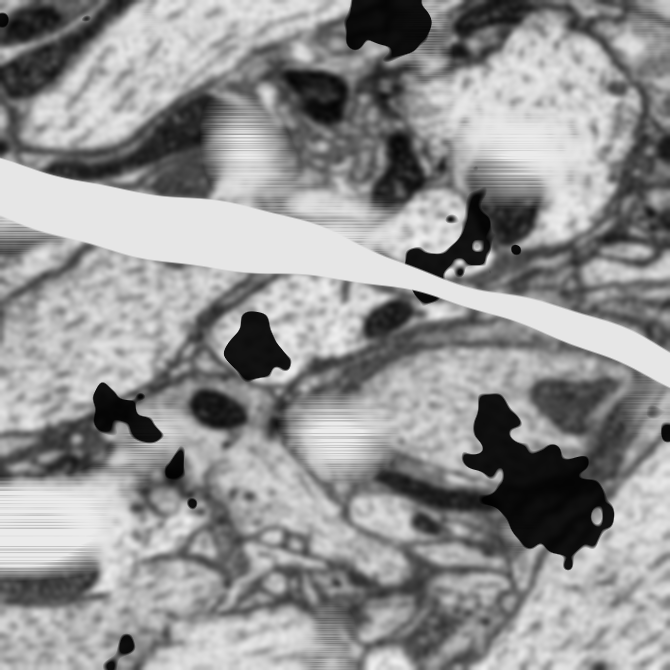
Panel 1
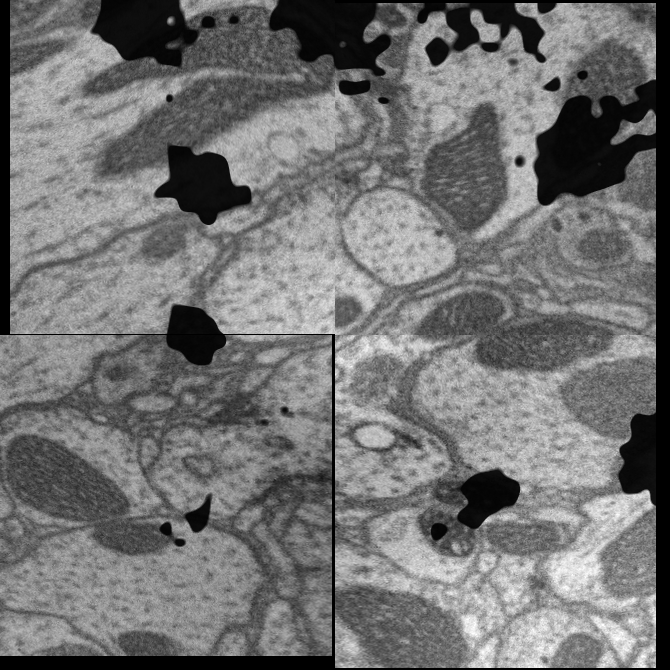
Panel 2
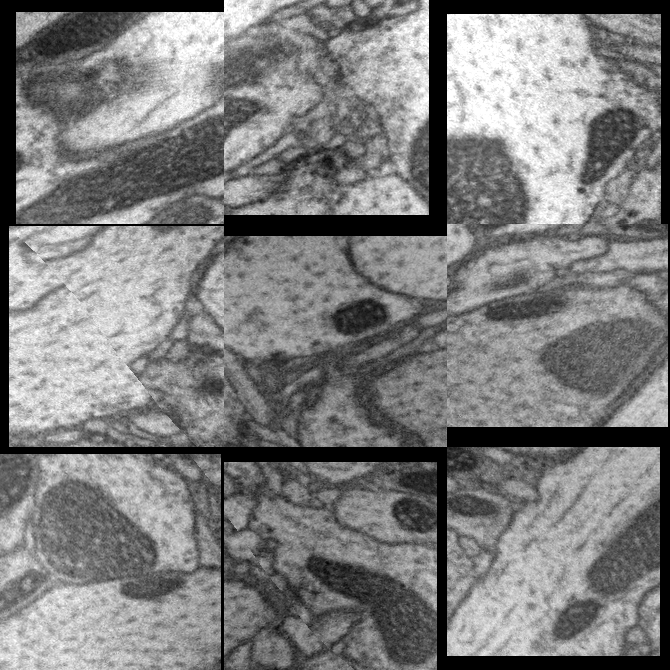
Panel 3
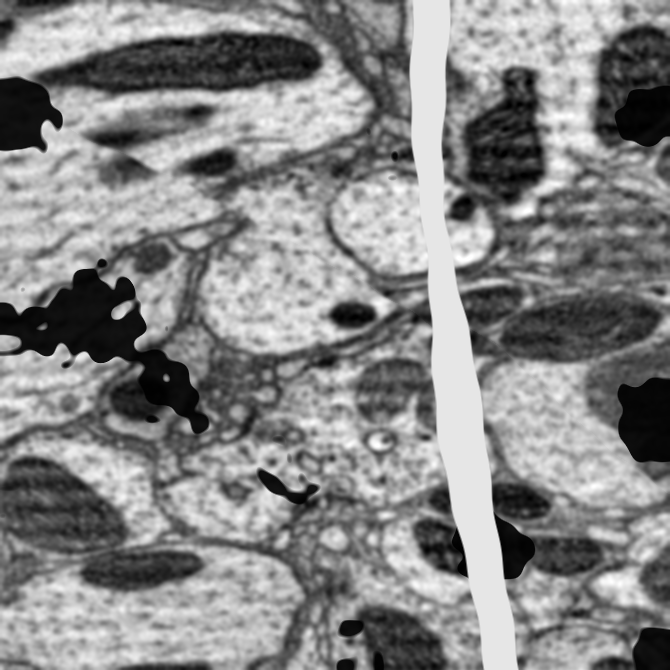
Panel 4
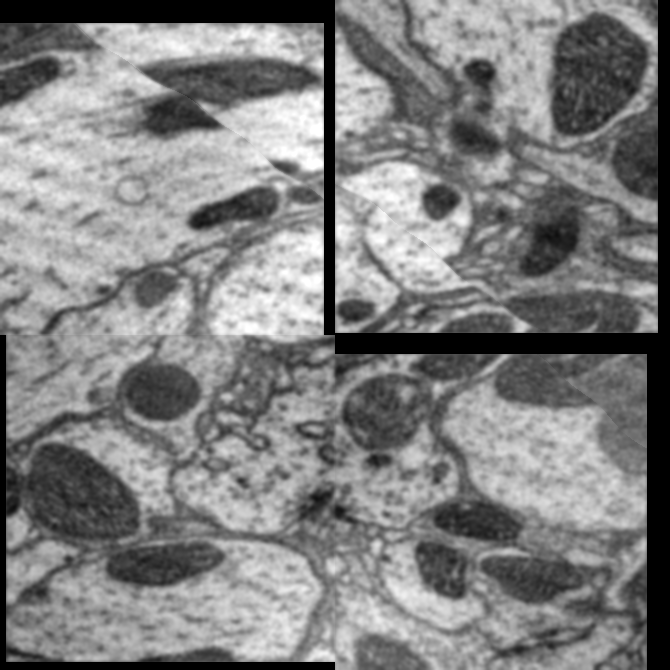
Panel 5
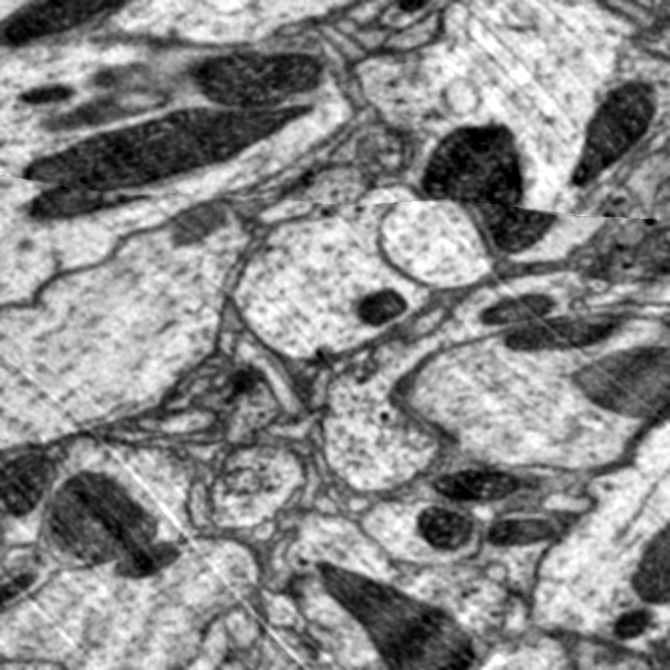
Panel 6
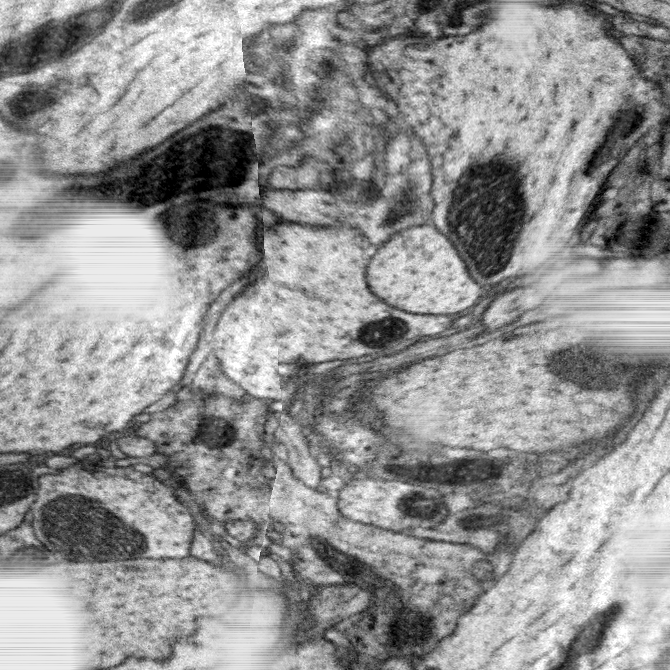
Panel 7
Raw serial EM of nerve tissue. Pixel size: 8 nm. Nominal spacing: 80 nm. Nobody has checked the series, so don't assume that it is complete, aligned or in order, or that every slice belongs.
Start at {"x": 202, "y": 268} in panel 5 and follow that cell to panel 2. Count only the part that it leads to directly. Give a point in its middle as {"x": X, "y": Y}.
{"x": 237, "y": 220}

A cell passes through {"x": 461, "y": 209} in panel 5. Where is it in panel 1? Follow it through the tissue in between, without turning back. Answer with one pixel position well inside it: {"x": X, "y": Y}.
{"x": 431, "y": 229}

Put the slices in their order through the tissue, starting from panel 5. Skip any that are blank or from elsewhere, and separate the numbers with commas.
5, 4, 2, 6, 3, 7, 1

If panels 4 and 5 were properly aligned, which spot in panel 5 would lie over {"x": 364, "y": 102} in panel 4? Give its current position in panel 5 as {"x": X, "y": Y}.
{"x": 365, "y": 96}

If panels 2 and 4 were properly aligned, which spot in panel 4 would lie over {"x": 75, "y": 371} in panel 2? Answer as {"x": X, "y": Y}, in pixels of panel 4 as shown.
{"x": 95, "y": 396}

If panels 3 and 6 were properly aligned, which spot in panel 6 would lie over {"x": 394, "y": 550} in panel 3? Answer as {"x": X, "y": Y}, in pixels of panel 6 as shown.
{"x": 412, "y": 565}

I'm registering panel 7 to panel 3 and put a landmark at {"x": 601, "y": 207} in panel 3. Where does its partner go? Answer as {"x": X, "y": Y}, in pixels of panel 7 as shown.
{"x": 594, "y": 196}

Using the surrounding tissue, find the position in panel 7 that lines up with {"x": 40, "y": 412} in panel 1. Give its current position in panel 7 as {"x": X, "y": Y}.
{"x": 54, "y": 430}

